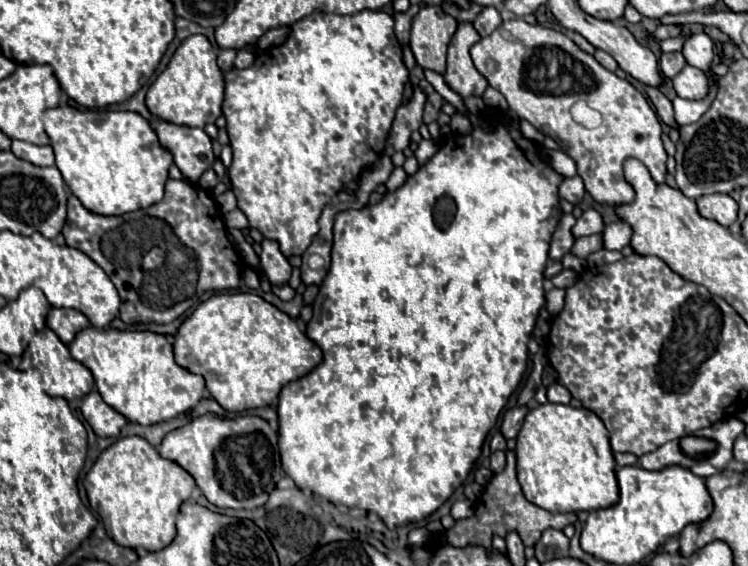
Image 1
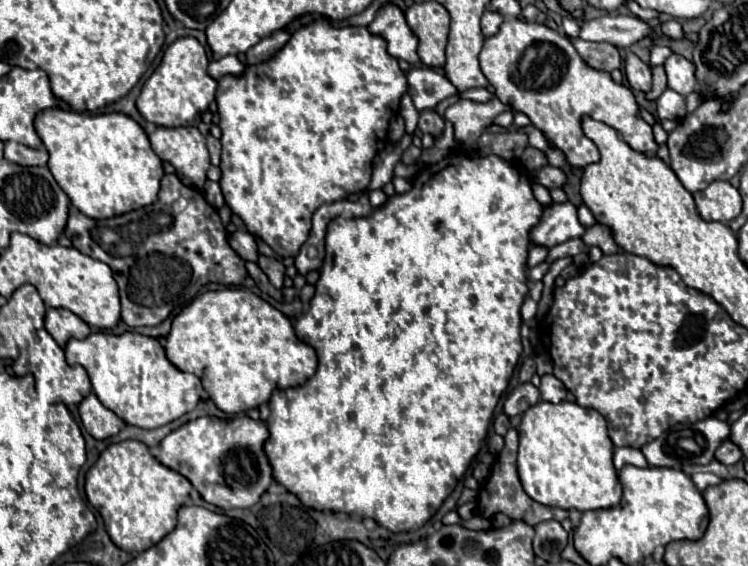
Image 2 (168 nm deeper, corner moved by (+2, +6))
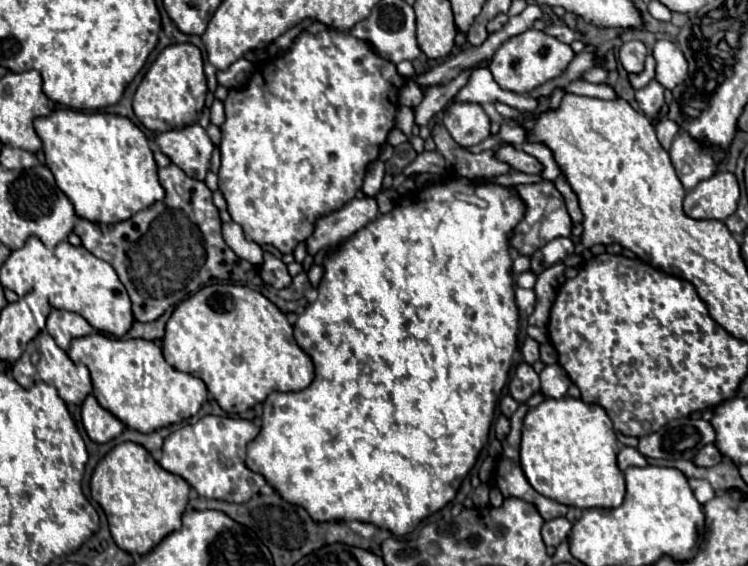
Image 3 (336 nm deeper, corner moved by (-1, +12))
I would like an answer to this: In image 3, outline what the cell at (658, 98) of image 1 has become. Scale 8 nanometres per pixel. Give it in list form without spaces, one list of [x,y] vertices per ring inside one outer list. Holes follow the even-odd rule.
[[[632,40],[622,44],[620,48],[620,62],[624,58],[624,70],[628,74],[640,74],[644,70],[644,58],[646,58],[648,50],[640,40]]]

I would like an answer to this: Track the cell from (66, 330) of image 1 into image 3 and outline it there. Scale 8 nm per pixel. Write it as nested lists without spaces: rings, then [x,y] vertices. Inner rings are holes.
[[[54,308],[50,312],[46,330],[62,350],[68,350],[72,338],[86,336],[86,334],[94,332],[94,328],[80,314],[68,312],[68,310],[58,310],[58,308]]]

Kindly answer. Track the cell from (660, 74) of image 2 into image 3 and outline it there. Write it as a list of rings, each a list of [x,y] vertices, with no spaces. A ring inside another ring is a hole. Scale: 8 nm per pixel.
[[[652,78],[644,88],[636,90],[636,100],[638,100],[642,112],[652,118],[664,104],[664,88],[662,88],[662,84],[658,84],[658,80]]]

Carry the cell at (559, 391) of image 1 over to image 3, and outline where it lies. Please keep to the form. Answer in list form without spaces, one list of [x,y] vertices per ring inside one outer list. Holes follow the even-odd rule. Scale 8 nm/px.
[[[552,364],[552,366],[546,366],[542,372],[540,372],[540,390],[544,396],[550,396],[550,398],[562,398],[566,396],[568,392],[568,386],[570,386],[570,378],[566,376],[566,370],[558,364]]]

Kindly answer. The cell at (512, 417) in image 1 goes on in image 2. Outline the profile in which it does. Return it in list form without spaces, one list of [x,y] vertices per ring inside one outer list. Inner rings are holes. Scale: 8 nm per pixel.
[[[525,382],[525,384],[519,384],[507,398],[505,398],[505,404],[503,404],[503,410],[509,418],[517,416],[517,414],[523,414],[527,408],[531,408],[533,404],[539,402],[539,390],[531,384],[531,382]]]

